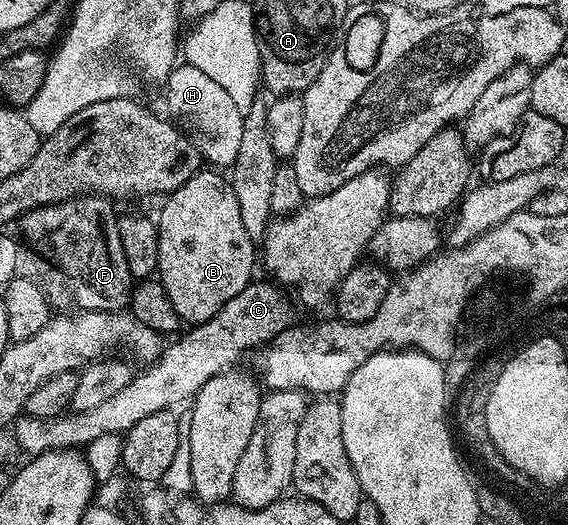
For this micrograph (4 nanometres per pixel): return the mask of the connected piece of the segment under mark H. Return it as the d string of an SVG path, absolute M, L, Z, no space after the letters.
M183 62L176 65L165 79L165 100L168 113L182 126L202 159L214 167L232 167L239 154L243 137L244 115L239 112L232 97L218 83L194 65Z

